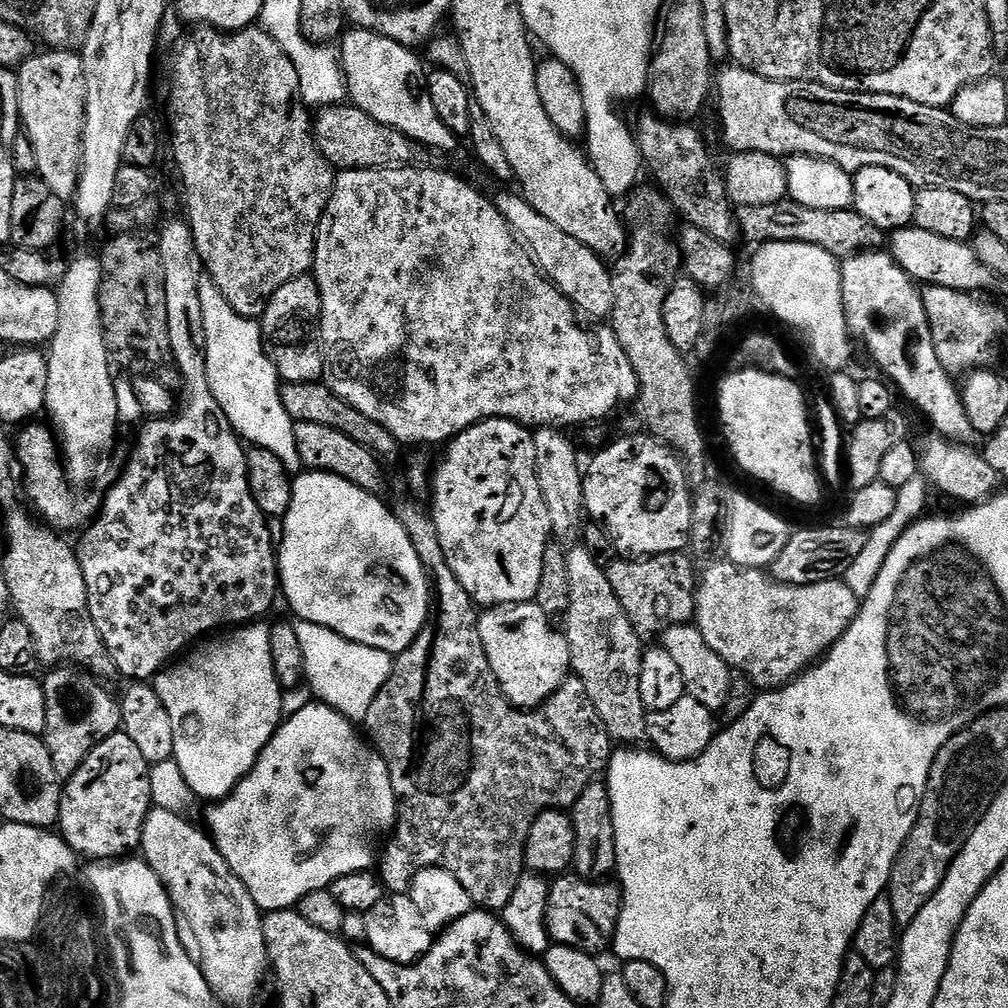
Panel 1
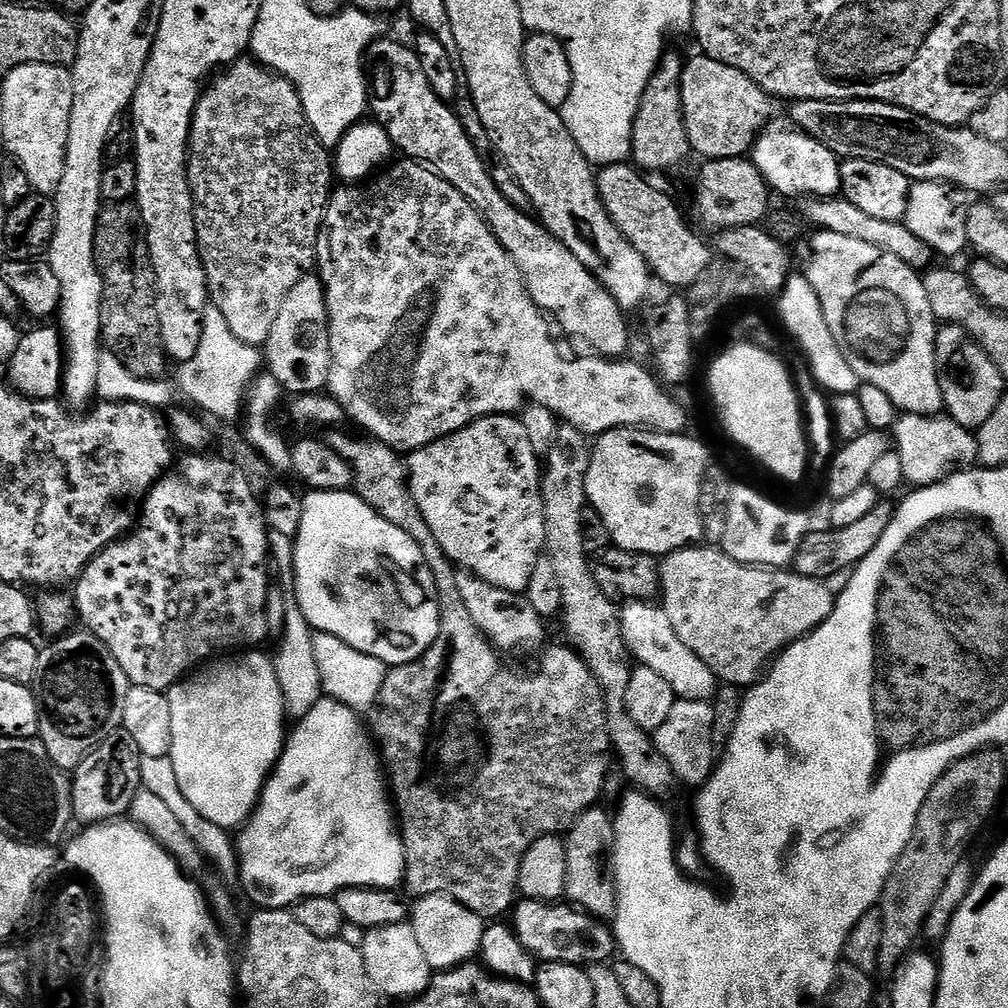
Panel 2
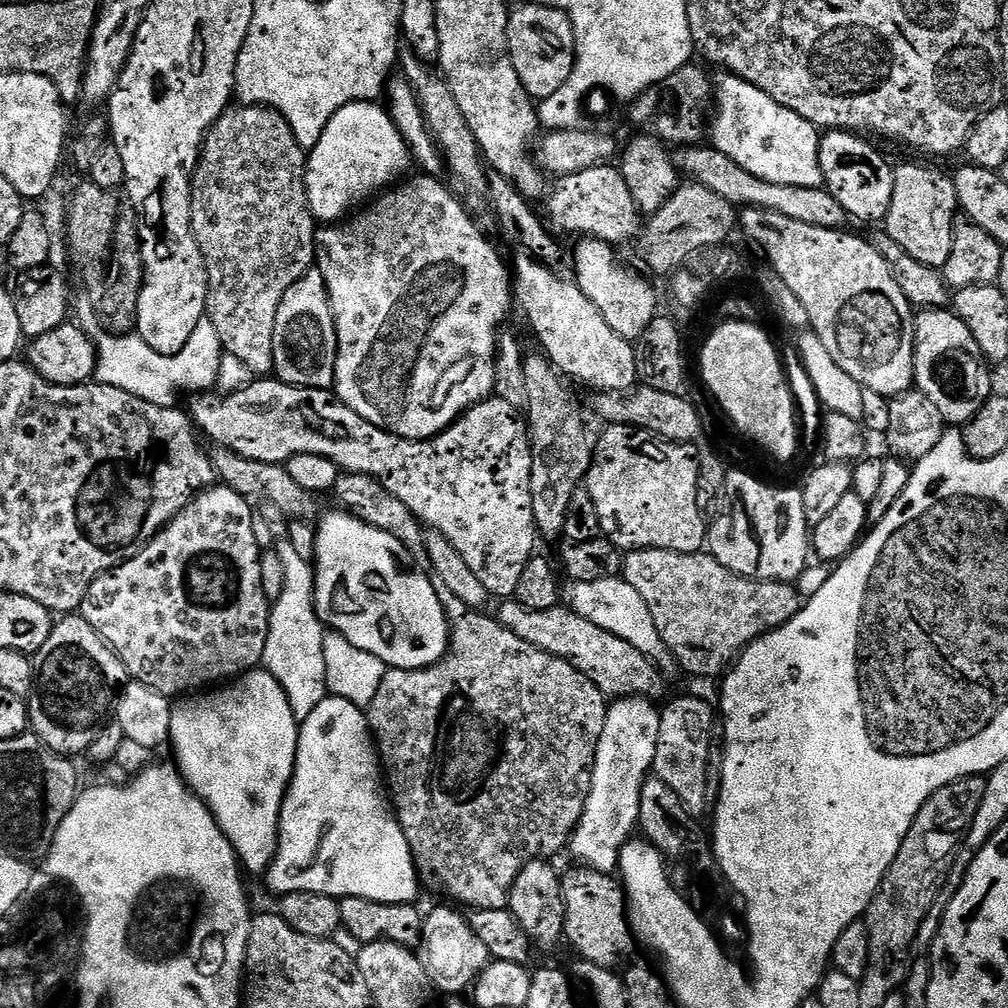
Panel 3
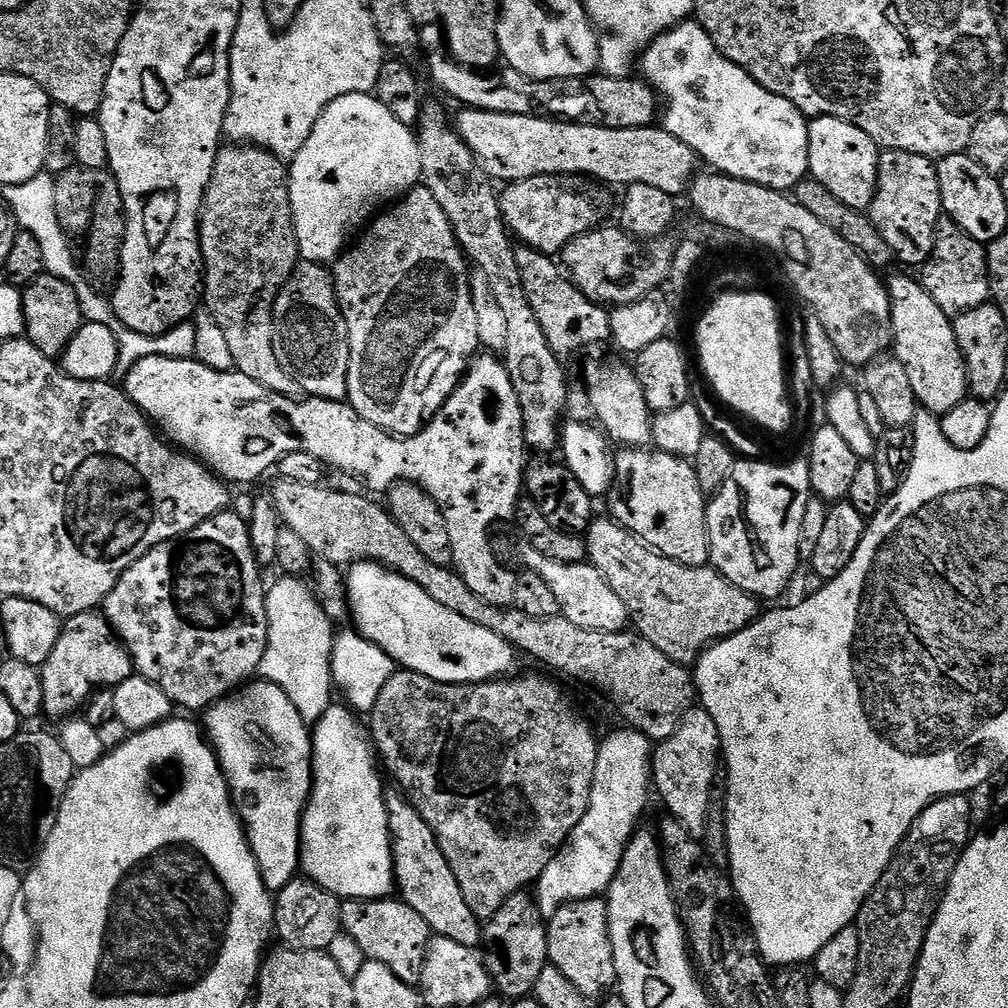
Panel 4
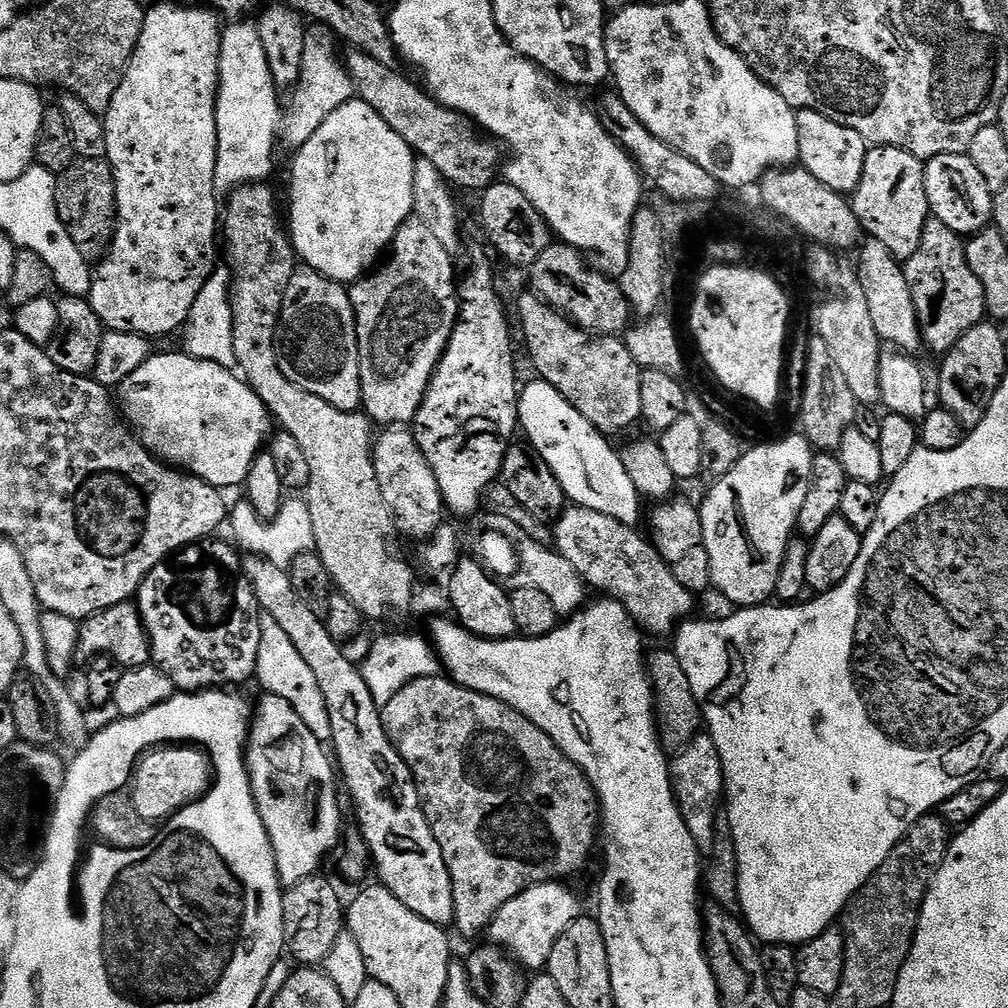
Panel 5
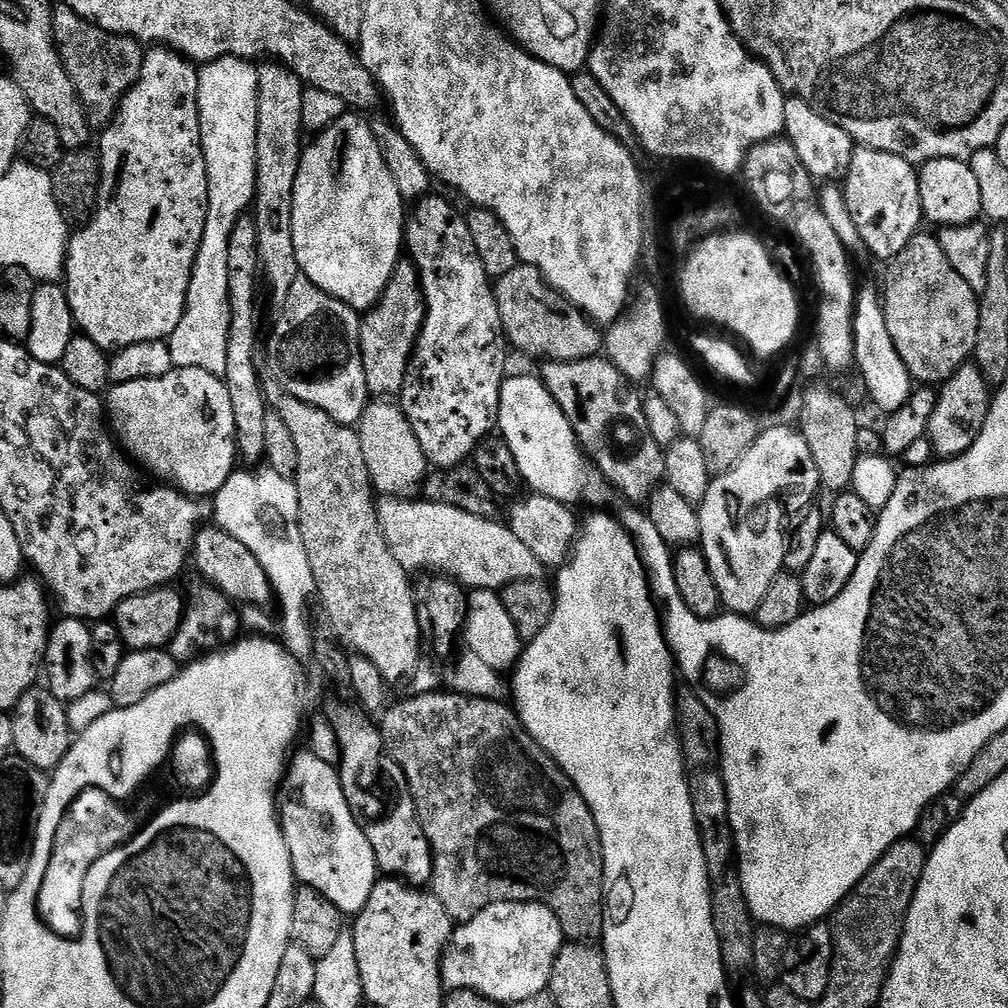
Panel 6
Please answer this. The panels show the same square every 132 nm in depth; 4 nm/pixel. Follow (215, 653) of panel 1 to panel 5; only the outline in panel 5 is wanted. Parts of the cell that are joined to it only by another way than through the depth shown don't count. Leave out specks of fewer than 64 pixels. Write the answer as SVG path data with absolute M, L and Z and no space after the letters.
M264 694L261 697L260 705L257 708L255 705L250 716L246 745L248 777L252 783L252 797L256 803L256 809L272 843L280 883L291 886L302 882L308 876L317 875L321 871L320 867L323 866L324 859L335 850L336 843L338 843L337 848L341 843L340 800L336 797L338 776L325 745L318 738L314 738L314 734L310 734L306 722L298 718L294 706L290 706L286 698L278 698L271 694Z

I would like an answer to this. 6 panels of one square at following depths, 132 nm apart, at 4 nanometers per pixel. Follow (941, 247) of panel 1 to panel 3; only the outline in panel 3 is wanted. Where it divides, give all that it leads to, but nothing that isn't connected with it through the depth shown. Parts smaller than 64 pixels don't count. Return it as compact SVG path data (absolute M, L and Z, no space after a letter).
M684 146L675 153L676 167L689 181L714 190L722 198L726 198L734 206L765 208L778 214L786 214L786 218L794 218L794 222L806 222L806 226L822 226L839 229L849 223L848 211L829 194L827 188L811 188L810 186L778 186L774 182L762 182L762 178L754 178L750 170L742 170L734 158L726 158L722 150L711 146Z

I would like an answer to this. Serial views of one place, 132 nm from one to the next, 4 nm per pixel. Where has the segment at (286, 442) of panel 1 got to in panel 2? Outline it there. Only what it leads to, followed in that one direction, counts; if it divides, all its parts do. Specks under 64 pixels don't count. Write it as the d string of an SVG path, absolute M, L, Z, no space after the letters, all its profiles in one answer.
M209 306L204 310L204 325L198 350L194 358L183 361L179 368L176 380L180 383L181 394L186 399L193 400L201 413L217 415L218 418L232 422L241 415L245 393L256 380L259 368L262 368L262 356L253 345L234 338L220 311Z

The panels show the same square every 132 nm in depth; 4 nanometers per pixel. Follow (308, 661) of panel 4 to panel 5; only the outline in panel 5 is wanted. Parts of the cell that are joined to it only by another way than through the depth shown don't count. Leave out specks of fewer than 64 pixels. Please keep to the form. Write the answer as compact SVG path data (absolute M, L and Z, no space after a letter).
M261 615L260 618L260 638L260 657L256 663L255 679L260 680L261 686L264 687L263 691L278 698L286 698L286 702L294 706L298 718L306 722L306 727L309 728L310 734L314 734L314 738L318 738L321 742L331 741L330 710L326 710L326 698L322 698L318 678L314 678L310 666L306 666L302 654L294 650L294 642L286 638L282 626L278 626L274 618L265 615Z

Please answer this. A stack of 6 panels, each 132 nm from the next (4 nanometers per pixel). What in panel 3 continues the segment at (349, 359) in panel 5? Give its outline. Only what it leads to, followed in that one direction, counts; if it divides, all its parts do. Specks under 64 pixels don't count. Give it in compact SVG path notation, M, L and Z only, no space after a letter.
M313 266L309 272L302 274L278 306L278 318L274 318L274 376L283 384L293 384L299 388L331 389L336 382L336 323L332 313L332 303L326 290L319 267Z

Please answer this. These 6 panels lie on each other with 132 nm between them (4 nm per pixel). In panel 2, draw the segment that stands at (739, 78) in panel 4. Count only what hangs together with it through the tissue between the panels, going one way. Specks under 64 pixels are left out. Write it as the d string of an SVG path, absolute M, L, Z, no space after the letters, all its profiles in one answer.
M775 126L760 133L752 145L750 159L753 166L762 174L773 193L799 198L832 198L840 192L841 161L822 142L805 132L791 130L783 132Z

